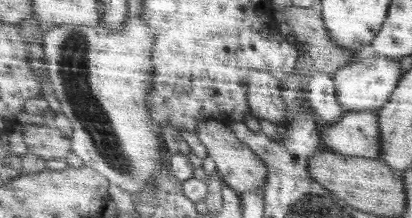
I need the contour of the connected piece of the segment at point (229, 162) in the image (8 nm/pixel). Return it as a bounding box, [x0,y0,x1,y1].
[198,119,269,193]

